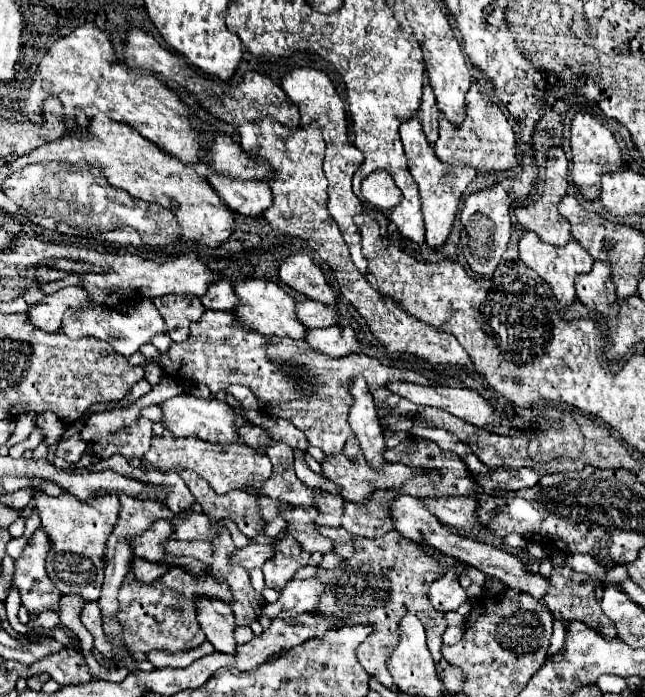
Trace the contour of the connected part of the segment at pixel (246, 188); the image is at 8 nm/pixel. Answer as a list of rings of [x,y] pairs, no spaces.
[[[209,169],[209,183],[219,193],[219,197],[241,215],[257,219],[273,205],[271,187],[267,183],[227,179],[217,175],[213,169]]]

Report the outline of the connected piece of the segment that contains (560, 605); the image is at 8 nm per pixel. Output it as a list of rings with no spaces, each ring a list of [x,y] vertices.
[[[561,565],[561,567],[553,567],[553,571],[549,575],[549,589],[547,589],[545,597],[541,599],[541,603],[547,605],[553,619],[563,621],[563,625],[569,625],[571,621],[577,621],[577,619],[587,619],[587,621],[583,621],[587,627],[601,633],[601,637],[613,639],[615,627],[601,611],[601,595],[603,595],[603,585],[599,581],[595,581],[593,577],[583,575],[583,573],[575,573],[569,567]]]

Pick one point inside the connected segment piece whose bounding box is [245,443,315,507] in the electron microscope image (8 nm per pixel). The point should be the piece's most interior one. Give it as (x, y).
(283, 485)

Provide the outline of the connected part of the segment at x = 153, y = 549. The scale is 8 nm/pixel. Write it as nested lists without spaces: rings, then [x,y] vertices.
[[[159,519],[151,525],[151,529],[143,531],[139,537],[131,539],[131,555],[145,559],[145,561],[159,561],[165,551],[163,551],[163,541],[171,539],[173,525],[167,519]]]

